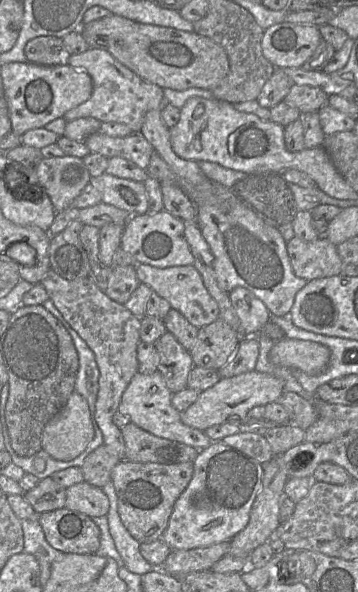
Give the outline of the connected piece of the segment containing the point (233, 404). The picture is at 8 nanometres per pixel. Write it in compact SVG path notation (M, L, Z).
M257 370L221 378L215 385L202 391L197 400L181 412L181 420L184 424L202 431L223 423L245 424L245 417L250 409L276 402L284 391L282 380Z

